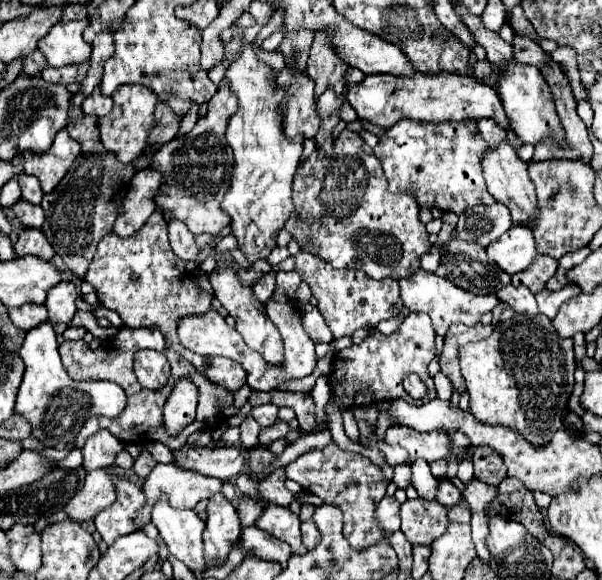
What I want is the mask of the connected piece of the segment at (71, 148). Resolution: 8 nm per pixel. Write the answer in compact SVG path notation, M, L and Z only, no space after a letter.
M62 129L60 133L56 133L48 153L20 153L16 161L22 163L24 173L40 179L40 187L44 193L50 193L68 173L78 155L80 143L70 139L68 131Z

